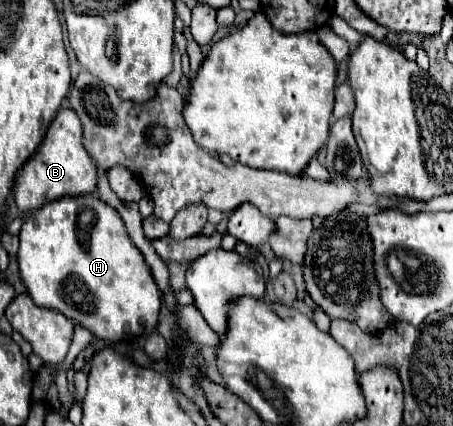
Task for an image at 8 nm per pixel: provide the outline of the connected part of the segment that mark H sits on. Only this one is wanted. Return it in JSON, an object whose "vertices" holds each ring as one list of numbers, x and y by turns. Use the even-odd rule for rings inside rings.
{"vertices":[[83,194,75,198,65,196,45,204,23,222,19,240,19,272,35,304,59,310,103,340,133,340,141,336,145,328,147,334,155,330,161,300,151,270,147,268,141,252,129,240,119,212,113,206,101,202,95,194]]}

